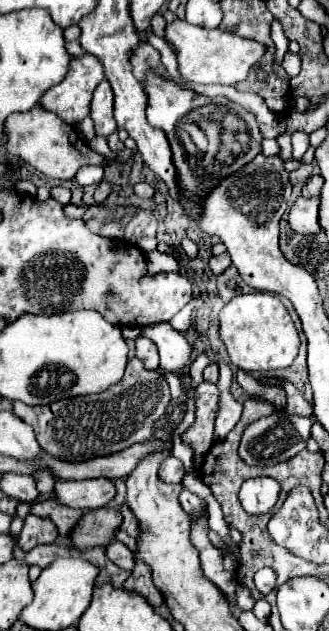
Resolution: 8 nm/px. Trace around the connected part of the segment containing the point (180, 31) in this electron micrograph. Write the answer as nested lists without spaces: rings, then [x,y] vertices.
[[[175,18],[165,26],[165,36],[163,36],[173,52],[177,52],[177,68],[179,74],[195,84],[237,84],[247,78],[251,66],[263,56],[265,48],[255,42],[247,40],[241,36],[235,36],[235,32],[225,32],[221,28],[201,28],[201,26],[191,26],[185,20]]]

